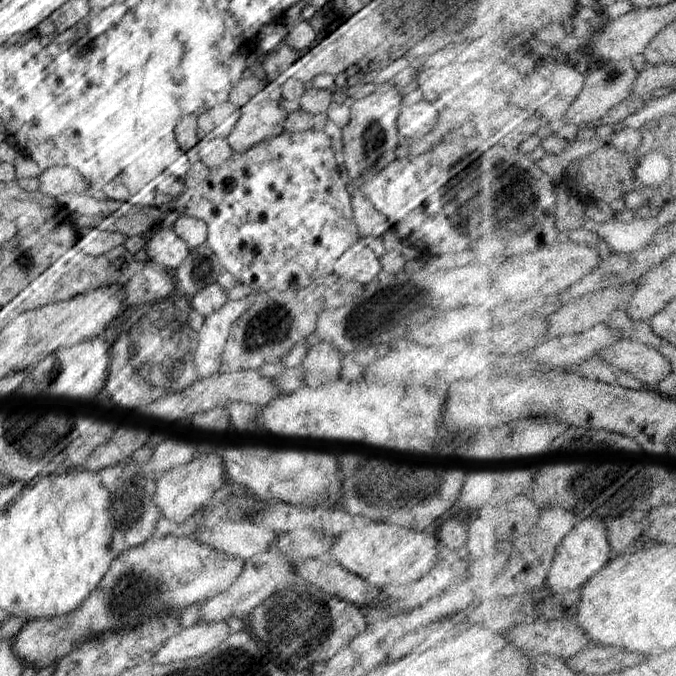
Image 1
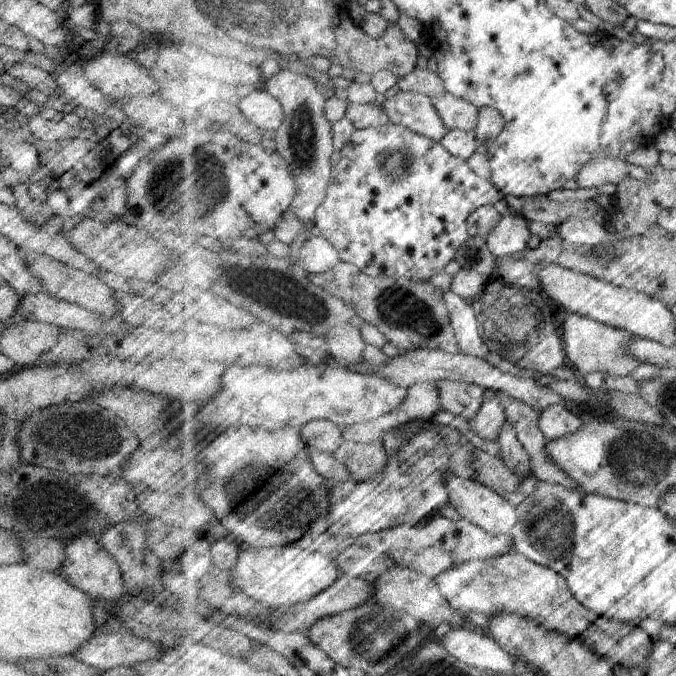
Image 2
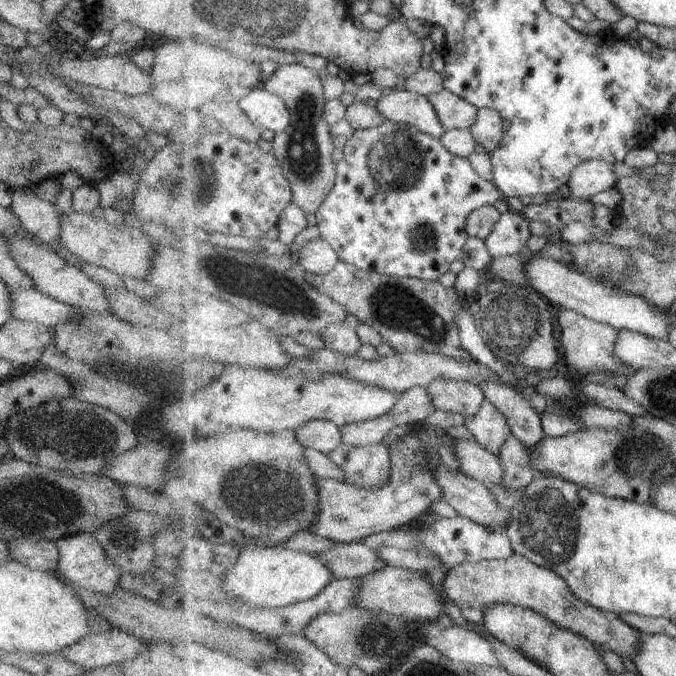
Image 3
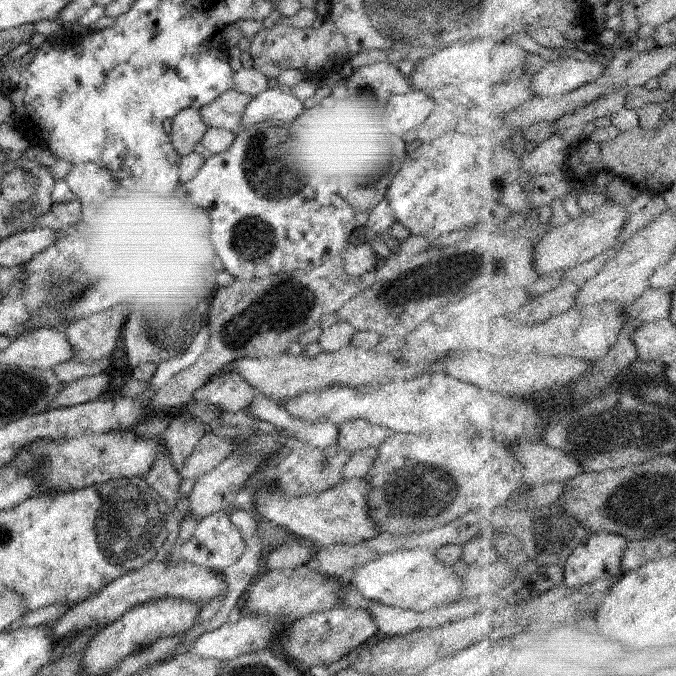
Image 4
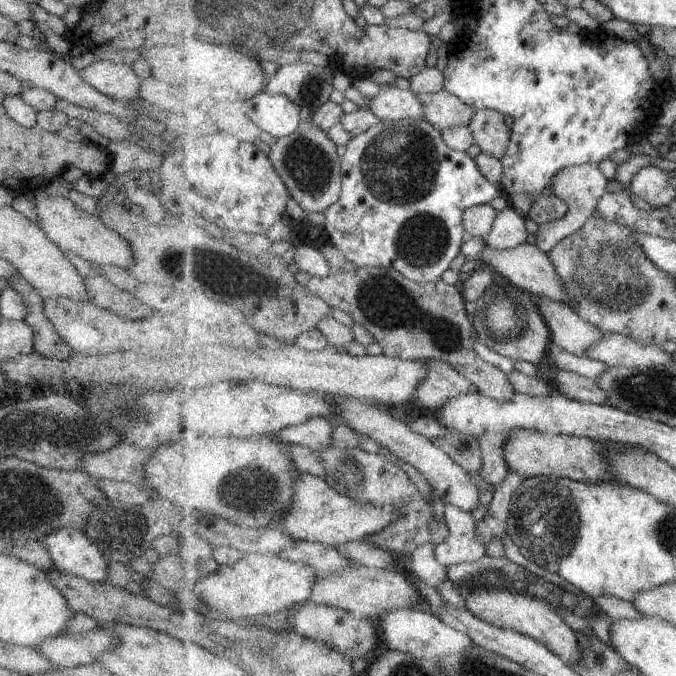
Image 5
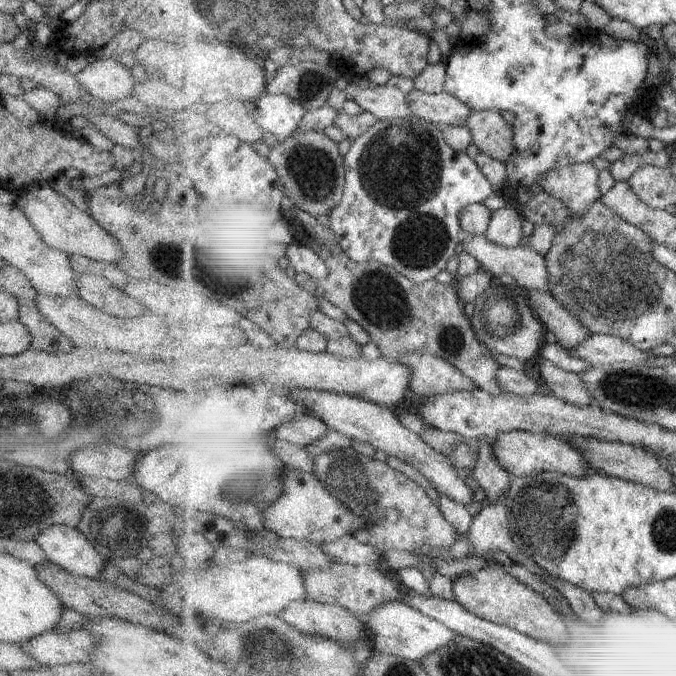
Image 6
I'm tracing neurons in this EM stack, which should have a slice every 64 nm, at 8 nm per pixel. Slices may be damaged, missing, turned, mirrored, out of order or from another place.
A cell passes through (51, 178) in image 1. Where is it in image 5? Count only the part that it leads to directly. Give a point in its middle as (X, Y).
(582, 186)

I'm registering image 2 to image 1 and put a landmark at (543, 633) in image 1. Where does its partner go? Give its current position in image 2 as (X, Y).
(133, 647)

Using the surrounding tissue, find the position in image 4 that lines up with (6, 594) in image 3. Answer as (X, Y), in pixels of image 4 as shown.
(669, 594)

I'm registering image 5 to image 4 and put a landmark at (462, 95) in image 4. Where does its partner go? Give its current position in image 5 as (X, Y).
(213, 95)

